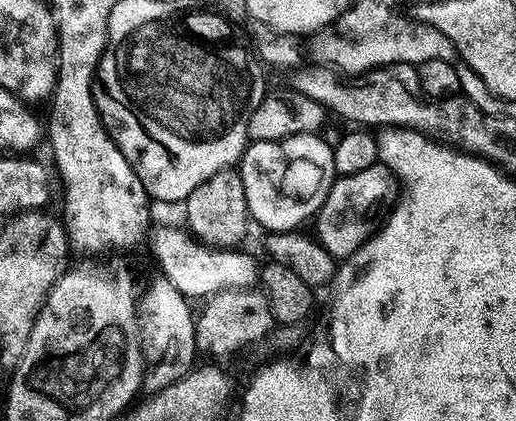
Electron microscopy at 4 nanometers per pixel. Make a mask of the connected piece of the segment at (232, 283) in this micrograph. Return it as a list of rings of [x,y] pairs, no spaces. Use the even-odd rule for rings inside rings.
[[[182,225],[179,226],[155,226],[149,230],[149,242],[151,238],[151,254],[155,257],[155,262],[160,266],[162,277],[177,288],[177,292],[184,294],[188,300],[206,300],[219,290],[237,290],[240,288],[251,288],[258,283],[260,263],[254,262],[247,254],[241,254],[237,248],[216,248],[205,246],[194,234],[188,232]]]

